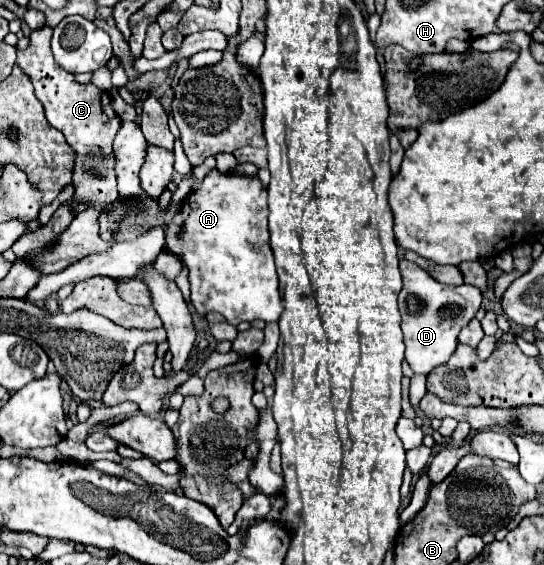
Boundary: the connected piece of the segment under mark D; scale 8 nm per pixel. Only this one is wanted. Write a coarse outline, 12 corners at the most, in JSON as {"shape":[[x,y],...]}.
{"shape":[[400,260],[406,362],[446,364],[482,306],[470,284],[446,286]]}

